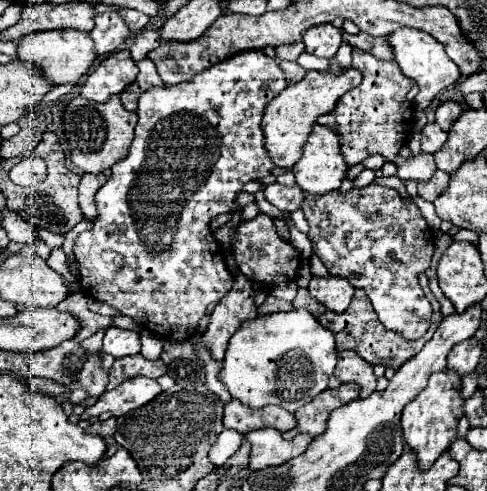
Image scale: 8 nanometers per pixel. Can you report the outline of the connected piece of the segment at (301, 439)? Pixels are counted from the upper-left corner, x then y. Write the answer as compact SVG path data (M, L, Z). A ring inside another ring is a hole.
M260 428L260 430L248 432L244 440L252 446L248 468L262 470L268 466L278 466L302 454L312 438L308 434L296 434L292 440L284 440L278 430Z

